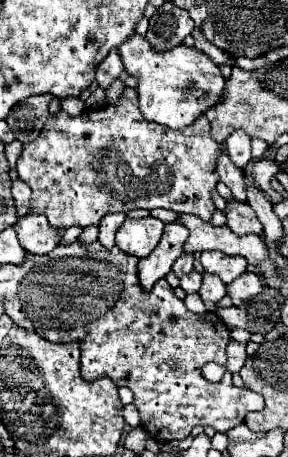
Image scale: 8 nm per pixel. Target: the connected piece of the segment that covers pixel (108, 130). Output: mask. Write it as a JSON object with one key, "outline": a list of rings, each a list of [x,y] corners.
{"outline":[[[124,88],[120,102],[106,108],[88,108],[88,114],[74,118],[64,110],[50,116],[40,136],[32,144],[24,146],[18,156],[16,170],[18,178],[32,188],[30,212],[44,214],[48,222],[52,226],[60,226],[60,230],[100,224],[106,214],[130,212],[134,208],[166,208],[180,214],[194,214],[208,222],[216,210],[210,194],[220,180],[214,168],[218,154],[220,150],[210,136],[210,122],[206,116],[198,118],[192,126],[178,130],[148,122],[138,110],[138,90]]]}

